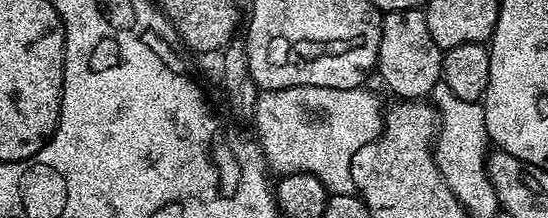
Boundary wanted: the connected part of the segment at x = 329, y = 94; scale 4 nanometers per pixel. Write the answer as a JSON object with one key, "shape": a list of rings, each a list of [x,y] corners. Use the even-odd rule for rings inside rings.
{"shape":[[[363,86],[357,88],[297,88],[260,91],[254,114],[256,139],[259,141],[267,167],[272,173],[309,174],[317,176],[331,194],[354,194],[353,156],[375,141],[383,132],[385,105]]]}

